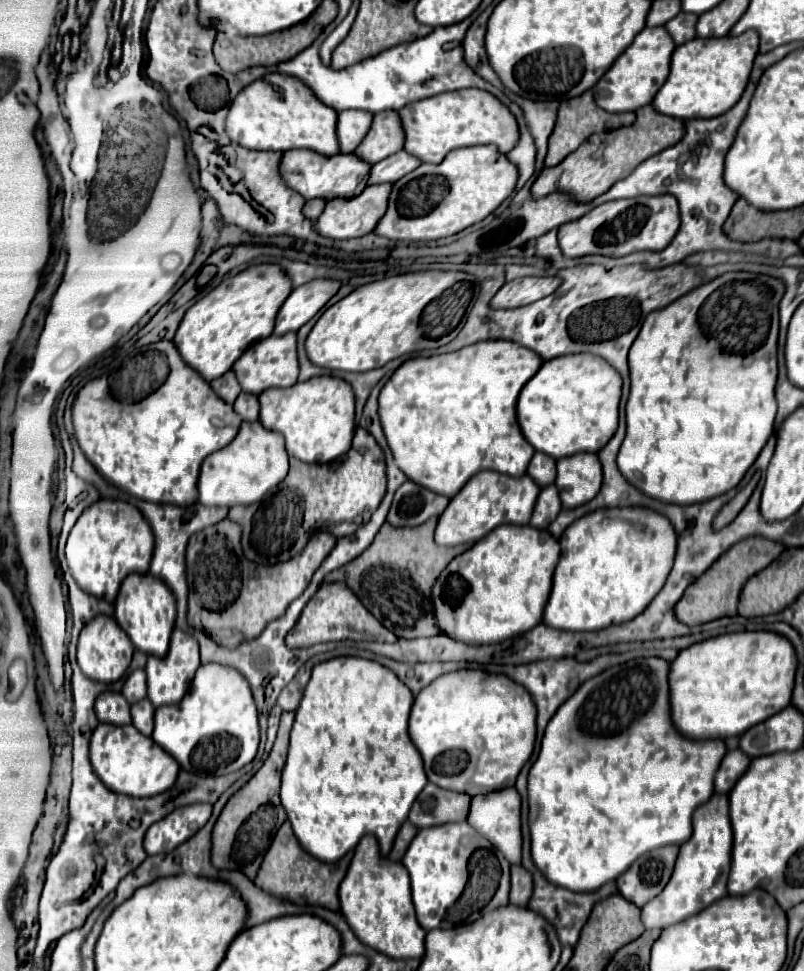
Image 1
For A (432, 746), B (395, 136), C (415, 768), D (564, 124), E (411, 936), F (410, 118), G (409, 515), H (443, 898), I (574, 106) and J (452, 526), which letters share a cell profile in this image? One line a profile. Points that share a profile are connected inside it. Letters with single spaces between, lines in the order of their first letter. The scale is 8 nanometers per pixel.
A
B
C
D I
E
F
G
H
J

